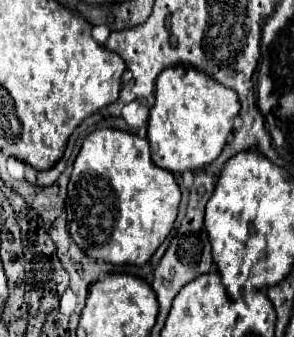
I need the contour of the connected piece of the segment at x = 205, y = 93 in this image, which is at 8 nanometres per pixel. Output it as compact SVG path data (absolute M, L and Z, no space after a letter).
M169 67L165 69L155 83L155 105L149 111L149 129L147 129L147 141L151 145L151 157L153 163L171 171L171 173L183 173L183 171L197 171L209 165L213 159L219 157L223 145L227 143L227 137L233 131L233 119L239 115L239 99L233 89L219 85L205 73L193 69L193 67Z

